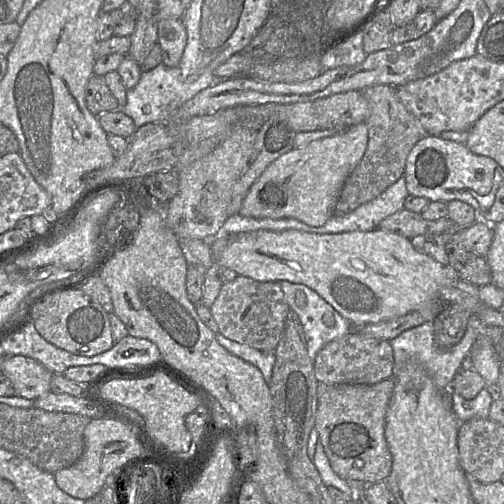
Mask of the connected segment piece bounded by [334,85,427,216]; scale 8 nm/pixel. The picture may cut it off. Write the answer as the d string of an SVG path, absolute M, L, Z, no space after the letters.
M376 85L362 92L370 106L370 117L367 120L367 148L361 161L345 181L335 207L335 216L346 215L373 200L404 176L408 154L415 144L427 135L419 120L398 98L397 87Z

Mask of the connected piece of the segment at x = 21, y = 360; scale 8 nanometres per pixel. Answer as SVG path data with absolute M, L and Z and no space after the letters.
M21 355L6 356L3 374L12 383L16 396L29 400L36 400L49 392L53 378L53 373L42 364Z

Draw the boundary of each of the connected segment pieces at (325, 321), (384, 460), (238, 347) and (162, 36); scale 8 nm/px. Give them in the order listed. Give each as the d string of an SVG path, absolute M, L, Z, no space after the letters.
M278 282L290 309L301 321L311 359L327 343L351 332L353 325L317 292L303 284Z
M392 378L372 385L319 382L315 428L331 467L341 478L373 484L390 475L392 456L385 439L385 423L393 389Z
M215 333L217 341L230 353L256 366L270 387L273 367L276 362L275 351L261 351L246 344L228 339L223 334Z
M182 19L160 20L157 23L157 42L161 46L162 63L168 67L176 67L187 42L187 32Z

